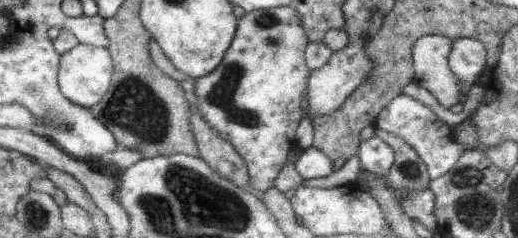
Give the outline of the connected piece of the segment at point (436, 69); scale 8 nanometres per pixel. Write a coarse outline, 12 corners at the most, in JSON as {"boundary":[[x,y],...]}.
{"boundary":[[419,37],[411,49],[414,83],[445,109],[468,93],[450,71],[452,40]]}

